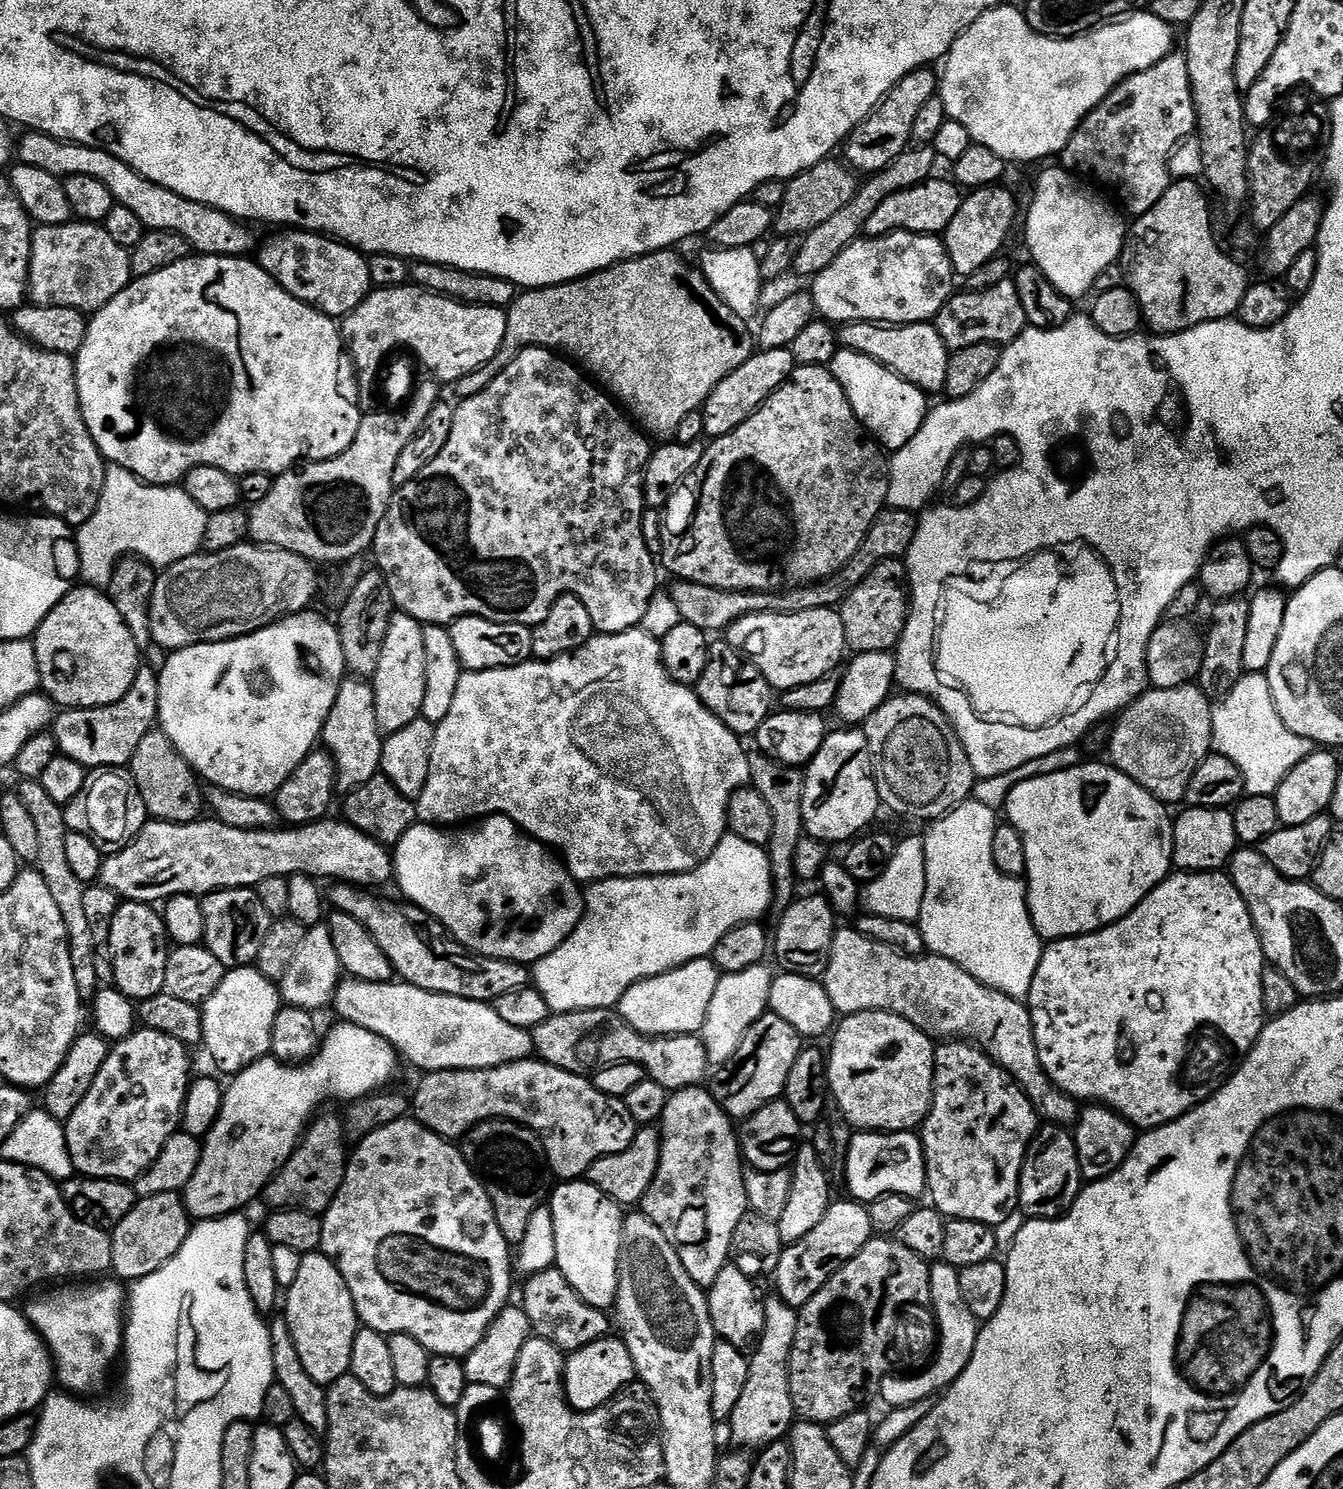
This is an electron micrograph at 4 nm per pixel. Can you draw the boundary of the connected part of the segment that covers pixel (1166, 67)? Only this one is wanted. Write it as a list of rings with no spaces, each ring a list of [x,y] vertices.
[[[1169,54],[1166,58],[1162,58],[1162,62],[1150,66],[1145,72],[1139,72],[1122,81],[1076,127],[1064,149],[1058,153],[1058,160],[1073,176],[1095,182],[1101,189],[1113,188],[1117,198],[1124,203],[1123,211],[1129,217],[1135,218],[1146,214],[1146,210],[1150,210],[1150,206],[1154,206],[1158,198],[1166,194],[1169,184],[1174,179],[1172,171],[1168,168],[1168,157],[1183,140],[1189,139],[1195,132],[1196,111],[1192,101],[1192,87],[1188,77],[1186,58],[1183,54]]]

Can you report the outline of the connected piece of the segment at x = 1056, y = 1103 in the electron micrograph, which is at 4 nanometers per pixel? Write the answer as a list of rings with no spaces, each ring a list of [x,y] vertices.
[[[841,927],[835,933],[832,949],[829,952],[828,966],[822,975],[824,988],[830,994],[830,1002],[837,1013],[853,1016],[856,1012],[893,1012],[896,1016],[906,1018],[918,1030],[933,1038],[959,1038],[971,1042],[982,1049],[1000,1068],[1011,1074],[1016,1085],[1026,1094],[1032,1109],[1044,1124],[1061,1126],[1075,1125],[1080,1119],[1081,1105],[1067,1096],[1042,1070],[1042,1062],[1038,1058],[1038,1050],[1034,1042],[1032,1016],[1021,1001],[1010,998],[966,974],[962,966],[950,962],[941,956],[925,954],[922,956],[904,956],[882,942],[874,942],[856,931],[855,927]]]

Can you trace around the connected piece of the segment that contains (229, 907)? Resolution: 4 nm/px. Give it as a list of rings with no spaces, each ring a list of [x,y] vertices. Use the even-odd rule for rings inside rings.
[[[220,888],[217,892],[210,892],[207,896],[201,899],[200,905],[202,906],[202,918],[204,919],[204,939],[202,941],[203,947],[210,950],[210,954],[214,954],[214,958],[218,958],[218,962],[222,962],[225,969],[231,970],[233,968],[247,968],[255,965],[259,958],[259,950],[262,949],[262,942],[266,939],[266,934],[271,930],[274,919],[267,913],[266,907],[262,904],[262,899],[259,897],[256,888]]]

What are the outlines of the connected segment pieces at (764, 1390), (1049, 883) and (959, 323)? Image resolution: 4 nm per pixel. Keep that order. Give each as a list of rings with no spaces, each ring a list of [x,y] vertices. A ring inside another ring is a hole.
[[[772,1294],[765,1299],[764,1329],[748,1361],[750,1374],[746,1378],[746,1390],[742,1390],[742,1398],[738,1398],[738,1406],[734,1406],[734,1414],[730,1421],[732,1440],[736,1443],[733,1445],[741,1449],[759,1450],[770,1442],[783,1440],[794,1423],[788,1381],[788,1359],[792,1353],[796,1333],[792,1328],[792,1319],[797,1315],[797,1309],[791,1308],[781,1296]]]
[[[1111,763],[1080,764],[1076,772],[1048,772],[1045,776],[1032,776],[1029,780],[1020,780],[1008,792],[1007,823],[1013,824],[1022,834],[1022,842],[1026,846],[1026,887],[1028,890],[1028,909],[1041,941],[1051,942],[1065,940],[1071,936],[1083,936],[1086,932],[1096,932],[1099,928],[1110,926],[1126,914],[1130,914],[1154,891],[1163,880],[1167,880],[1173,871],[1172,863],[1172,825],[1173,817],[1168,817],[1169,809],[1161,804],[1138,782],[1134,782],[1126,774],[1112,767]]]
[[[1015,279],[1003,280],[998,282],[998,286],[990,286],[981,292],[963,291],[949,296],[942,310],[934,318],[938,334],[942,334],[942,342],[946,342],[949,353],[979,344],[1007,346],[1029,327],[1021,299],[1018,298]]]

